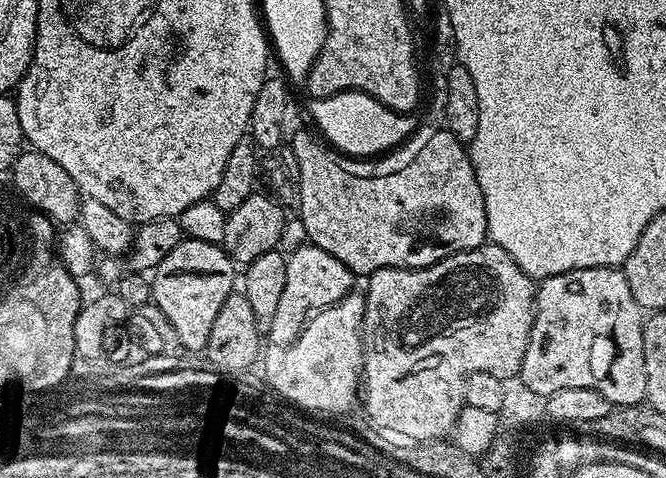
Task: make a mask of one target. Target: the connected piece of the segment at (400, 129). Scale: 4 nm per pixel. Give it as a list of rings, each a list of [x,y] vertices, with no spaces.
[[[340,92],[337,96],[327,96],[324,100],[312,100],[310,106],[312,106],[312,116],[316,119],[315,127],[322,133],[324,139],[333,148],[357,158],[372,158],[377,154],[387,153],[407,140],[418,128],[415,115],[391,112],[386,105],[380,104],[365,92]]]

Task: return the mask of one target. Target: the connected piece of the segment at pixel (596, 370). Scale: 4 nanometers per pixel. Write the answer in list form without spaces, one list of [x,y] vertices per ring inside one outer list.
[[[619,267],[579,268],[546,276],[539,281],[536,289],[536,317],[518,377],[535,394],[546,397],[563,388],[582,386],[602,394],[609,405],[639,405],[646,397],[646,366],[642,358],[643,325],[642,310],[634,302],[630,282],[626,282]]]

